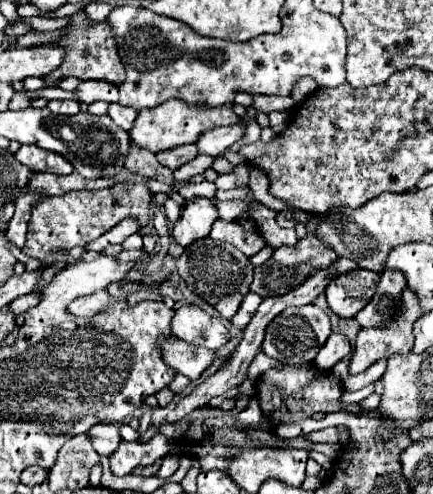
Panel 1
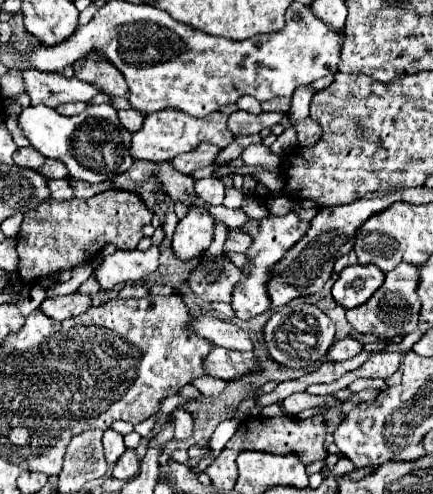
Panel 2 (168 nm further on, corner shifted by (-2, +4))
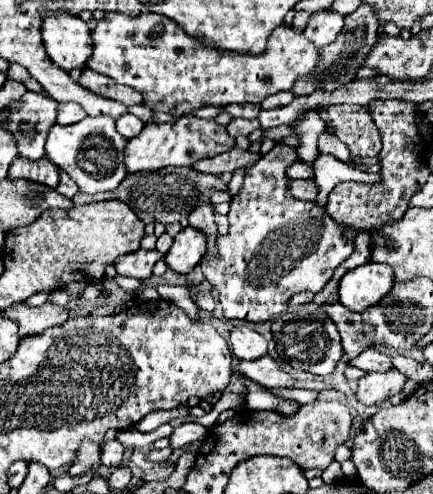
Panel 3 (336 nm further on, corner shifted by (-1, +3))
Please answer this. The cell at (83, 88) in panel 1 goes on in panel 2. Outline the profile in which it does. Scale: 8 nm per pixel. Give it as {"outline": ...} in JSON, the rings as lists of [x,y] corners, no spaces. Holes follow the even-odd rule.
{"outline":[[[26,69],[22,71],[22,79],[24,79],[24,87],[26,93],[32,99],[32,107],[34,105],[46,105],[56,109],[58,105],[70,103],[70,101],[84,101],[90,103],[90,99],[100,93],[94,85],[84,85],[84,81],[72,77],[66,79],[58,73],[42,73],[36,69]]]}

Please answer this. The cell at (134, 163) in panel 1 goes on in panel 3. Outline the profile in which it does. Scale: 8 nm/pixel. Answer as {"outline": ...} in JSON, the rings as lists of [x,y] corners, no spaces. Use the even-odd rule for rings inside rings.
{"outline":[[[209,204],[195,206],[195,210],[191,210],[191,214],[189,214],[189,226],[201,230],[207,236],[209,256],[215,256],[217,250],[213,248],[213,242],[215,242],[215,236],[217,236],[217,228],[215,228],[215,222],[213,222],[213,208]]]}

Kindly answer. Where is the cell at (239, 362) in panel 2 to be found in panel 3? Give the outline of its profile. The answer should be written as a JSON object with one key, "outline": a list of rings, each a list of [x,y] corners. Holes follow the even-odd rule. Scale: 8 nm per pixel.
{"outline":[[[271,356],[257,358],[255,362],[237,360],[237,370],[245,378],[249,378],[265,388],[293,388],[295,386],[295,378],[291,374],[283,372]]]}

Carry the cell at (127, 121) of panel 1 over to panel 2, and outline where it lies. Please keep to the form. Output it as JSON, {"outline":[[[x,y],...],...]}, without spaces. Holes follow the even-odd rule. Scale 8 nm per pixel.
{"outline":[[[130,109],[130,111],[118,111],[118,117],[120,117],[120,123],[122,123],[130,133],[138,131],[138,129],[142,127],[142,123],[144,123],[144,117],[142,117],[138,111],[134,111],[134,109]]]}

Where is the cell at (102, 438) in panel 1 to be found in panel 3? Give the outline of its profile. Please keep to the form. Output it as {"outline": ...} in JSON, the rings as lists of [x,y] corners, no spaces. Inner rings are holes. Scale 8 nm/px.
{"outline":[[[107,440],[107,442],[103,442],[103,446],[101,446],[101,462],[105,466],[119,466],[123,450],[125,448],[121,446],[119,440]]]}

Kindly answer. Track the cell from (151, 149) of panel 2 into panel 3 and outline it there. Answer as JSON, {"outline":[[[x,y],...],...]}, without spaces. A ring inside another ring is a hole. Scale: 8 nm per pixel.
{"outline":[[[181,116],[175,122],[165,124],[145,124],[137,138],[131,138],[127,144],[125,166],[127,172],[143,172],[143,170],[159,170],[165,166],[191,166],[191,162],[201,158],[211,158],[221,152],[231,150],[235,140],[227,134],[223,126],[215,120],[203,120],[197,116]]]}

